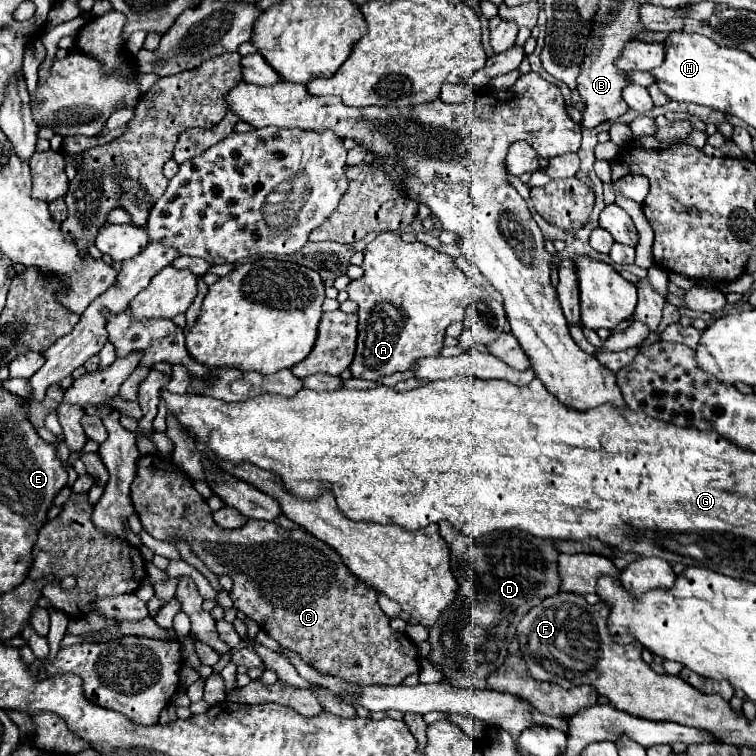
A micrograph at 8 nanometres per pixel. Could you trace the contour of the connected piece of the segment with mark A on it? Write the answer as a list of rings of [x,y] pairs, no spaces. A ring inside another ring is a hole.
[[[380,233],[374,241],[370,241],[364,249],[364,275],[360,279],[350,281],[348,295],[358,303],[358,347],[354,361],[350,365],[352,377],[358,379],[380,379],[384,375],[406,371],[420,357],[438,355],[444,339],[444,331],[450,323],[462,321],[466,305],[474,301],[472,281],[456,267],[454,259],[446,253],[440,253],[426,243],[412,241],[406,243],[396,233]]]

